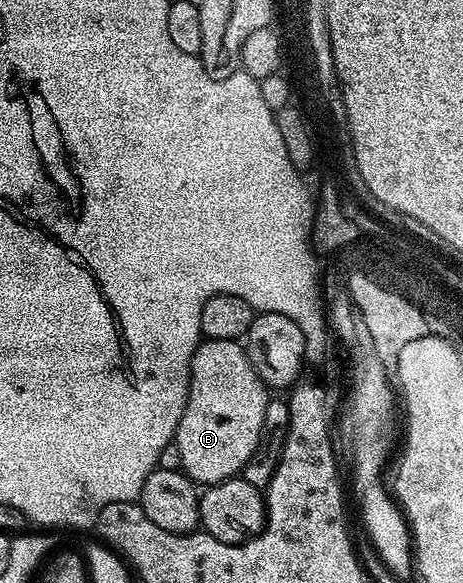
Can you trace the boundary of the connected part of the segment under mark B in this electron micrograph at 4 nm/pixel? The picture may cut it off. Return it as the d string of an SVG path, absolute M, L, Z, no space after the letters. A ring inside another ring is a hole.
M202 339L189 367L189 397L175 437L182 458L180 471L198 486L218 484L244 473L247 462L261 444L261 431L265 429L265 411L270 399L265 383L251 366L246 349L238 341Z

